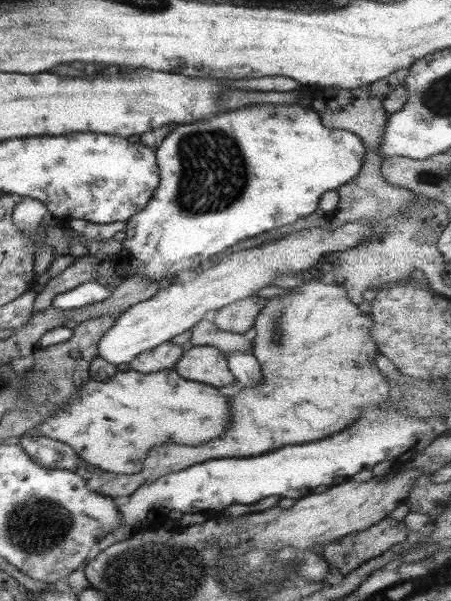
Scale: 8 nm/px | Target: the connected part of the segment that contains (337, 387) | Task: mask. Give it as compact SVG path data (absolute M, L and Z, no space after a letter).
M303 275L304 282L300 286L287 289L282 295L275 295L256 316L253 329L253 347L250 353L258 361L262 381L255 387L246 387L236 392L234 398L228 398L230 404L230 426L216 440L208 440L202 446L180 446L180 444L158 444L150 448L142 472L124 476L90 468L90 464L76 458L67 444L33 434L30 438L18 438L17 444L22 448L34 464L42 468L70 468L74 474L85 480L86 488L102 496L110 496L114 500L122 500L130 496L140 485L147 485L164 474L178 472L190 464L198 464L202 460L210 460L214 456L258 456L262 452L270 452L284 444L304 444L334 435L350 426L367 410L376 408L378 403L386 401L390 393L390 384L382 376L374 362L378 355L371 333L371 318L364 317L356 305L349 302L344 290L333 283L325 284L322 280Z

